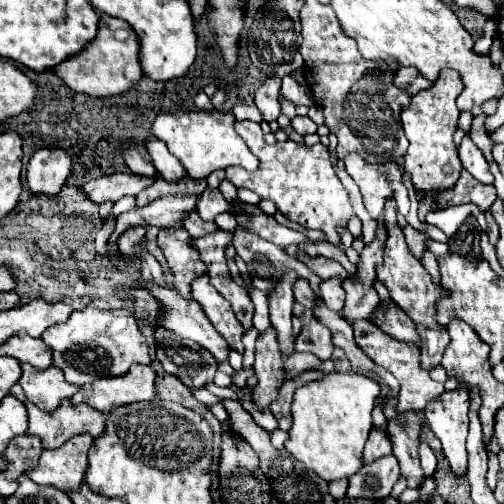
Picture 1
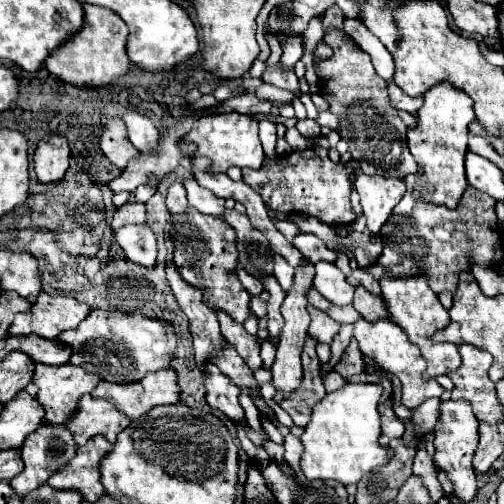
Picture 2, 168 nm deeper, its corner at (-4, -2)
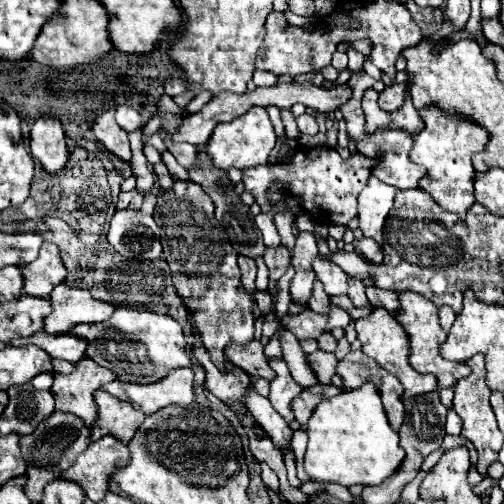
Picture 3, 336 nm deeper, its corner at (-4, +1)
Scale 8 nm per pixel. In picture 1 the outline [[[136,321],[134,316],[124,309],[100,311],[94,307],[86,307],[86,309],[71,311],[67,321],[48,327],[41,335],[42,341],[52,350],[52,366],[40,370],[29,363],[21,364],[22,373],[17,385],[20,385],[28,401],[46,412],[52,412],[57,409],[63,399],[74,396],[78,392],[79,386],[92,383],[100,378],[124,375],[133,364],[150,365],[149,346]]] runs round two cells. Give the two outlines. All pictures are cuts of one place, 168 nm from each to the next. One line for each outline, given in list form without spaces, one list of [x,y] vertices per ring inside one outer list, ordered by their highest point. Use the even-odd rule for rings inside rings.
[[[86,307],[71,311],[64,323],[48,327],[41,339],[52,350],[52,366],[62,369],[67,383],[82,386],[100,378],[124,375],[133,364],[151,364],[149,346],[136,321],[124,309],[100,311]]]
[[[23,363],[21,370],[17,385],[20,385],[28,401],[46,412],[57,409],[63,399],[71,398],[79,390],[78,385],[66,382],[64,372],[57,367],[40,370]]]

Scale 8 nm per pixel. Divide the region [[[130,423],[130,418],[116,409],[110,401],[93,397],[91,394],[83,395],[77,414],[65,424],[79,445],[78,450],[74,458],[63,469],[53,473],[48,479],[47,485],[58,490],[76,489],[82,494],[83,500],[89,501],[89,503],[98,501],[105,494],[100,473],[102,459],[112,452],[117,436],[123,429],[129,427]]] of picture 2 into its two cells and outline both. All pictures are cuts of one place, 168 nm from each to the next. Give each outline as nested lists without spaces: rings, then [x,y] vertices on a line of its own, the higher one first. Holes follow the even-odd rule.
[[[85,394],[81,397],[77,414],[71,421],[66,422],[65,427],[72,432],[79,446],[86,444],[96,435],[116,444],[117,436],[129,427],[130,423],[130,418],[116,409],[110,401]]]
[[[96,435],[86,444],[78,446],[74,458],[63,469],[56,470],[47,485],[58,490],[76,489],[82,494],[83,500],[95,503],[105,494],[101,462],[113,447],[114,444],[109,443],[108,439]]]

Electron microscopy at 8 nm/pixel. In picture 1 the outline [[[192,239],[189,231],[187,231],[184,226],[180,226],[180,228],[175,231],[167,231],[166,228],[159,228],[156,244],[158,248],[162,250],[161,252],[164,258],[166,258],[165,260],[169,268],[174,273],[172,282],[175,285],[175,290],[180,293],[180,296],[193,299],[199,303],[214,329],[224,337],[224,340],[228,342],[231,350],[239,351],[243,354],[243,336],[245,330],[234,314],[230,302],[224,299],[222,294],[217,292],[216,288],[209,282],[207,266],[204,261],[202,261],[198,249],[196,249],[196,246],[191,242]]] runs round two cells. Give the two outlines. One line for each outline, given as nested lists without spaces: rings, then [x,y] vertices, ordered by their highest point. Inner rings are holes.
[[[180,226],[180,228],[175,231],[167,231],[166,228],[159,228],[156,240],[158,248],[162,250],[161,252],[163,253],[164,258],[166,258],[165,260],[167,261],[169,268],[174,273],[172,282],[175,285],[175,290],[180,293],[180,296],[187,299],[193,299],[191,293],[192,281],[200,276],[200,274],[207,272],[207,266],[204,261],[202,261],[198,249],[196,249],[196,246],[191,242],[192,239],[189,231],[187,231],[184,226]]]
[[[200,274],[191,284],[193,300],[201,305],[208,316],[212,326],[224,340],[228,342],[231,350],[243,354],[244,328],[233,312],[232,305],[222,297],[220,292],[209,282],[208,274]]]

